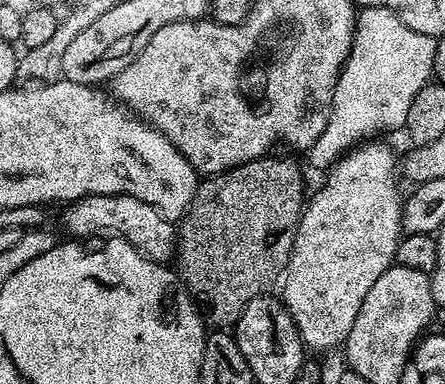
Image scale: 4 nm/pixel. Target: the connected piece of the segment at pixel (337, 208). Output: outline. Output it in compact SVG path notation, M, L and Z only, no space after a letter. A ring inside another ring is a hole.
M366 141L355 146L329 168L330 176L326 184L314 196L309 196L298 223L294 251L290 254L290 264L284 272L284 302L290 316L296 321L303 344L309 350L311 347L314 351L330 351L337 343L338 346L345 344L356 321L356 313L360 313L360 305L364 297L368 297L368 289L372 289L372 285L376 285L376 277L383 275L395 262L398 240L404 234L404 195L398 192L399 176L396 174L394 151L386 143L374 142Z

